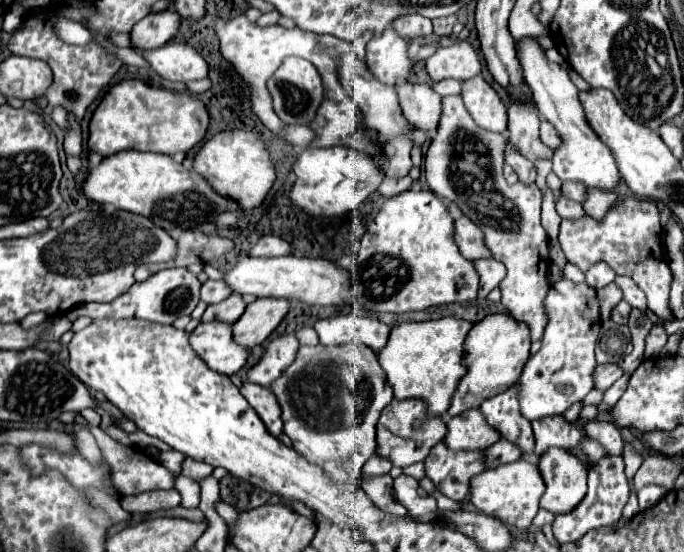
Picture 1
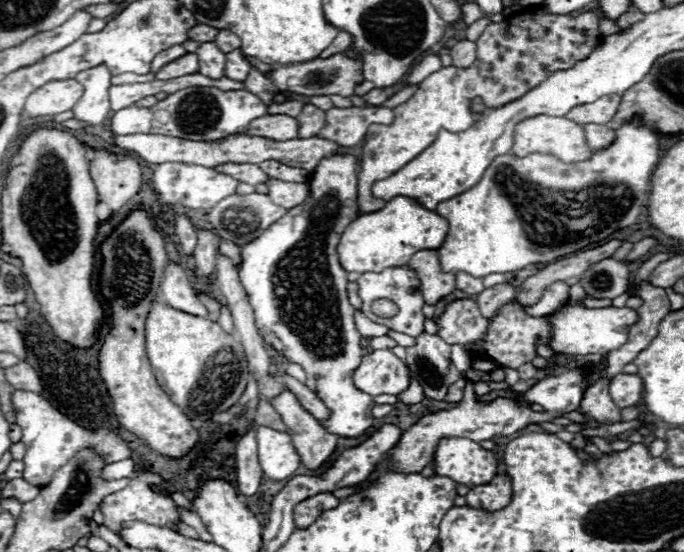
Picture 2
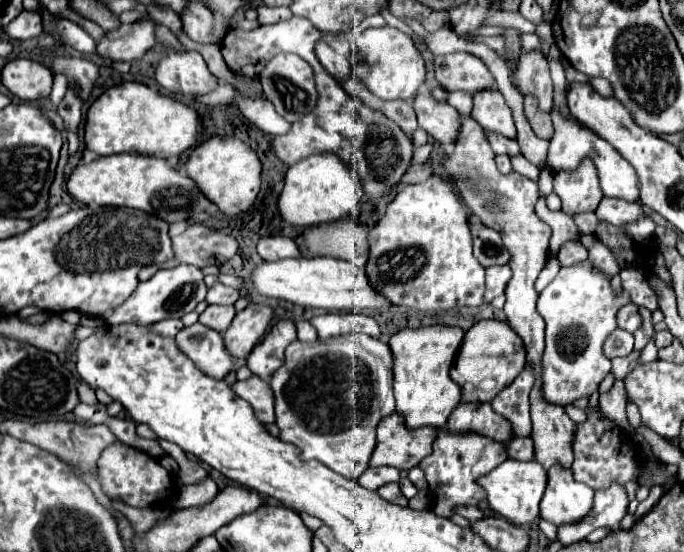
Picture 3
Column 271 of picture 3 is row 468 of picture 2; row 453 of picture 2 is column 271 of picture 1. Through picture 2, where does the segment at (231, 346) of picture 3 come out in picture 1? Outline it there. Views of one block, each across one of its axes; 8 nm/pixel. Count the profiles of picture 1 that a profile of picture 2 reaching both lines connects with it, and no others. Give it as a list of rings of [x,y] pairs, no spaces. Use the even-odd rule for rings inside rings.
[[[258,298],[248,304],[246,312],[232,326],[236,342],[242,342],[244,348],[262,344],[290,312],[290,300],[286,298]]]

